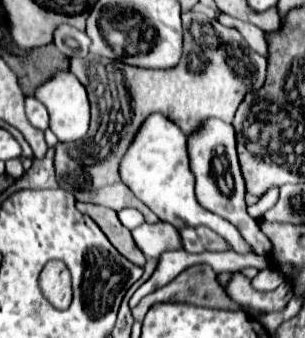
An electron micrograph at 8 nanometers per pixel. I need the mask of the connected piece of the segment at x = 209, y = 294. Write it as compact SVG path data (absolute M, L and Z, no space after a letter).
M202 264L200 270L184 270L170 284L144 296L132 310L132 316L134 320L142 320L150 306L158 302L174 302L176 298L180 298L180 302L190 302L206 308L222 308L222 302L232 302L228 294L218 286L216 272L208 264Z

